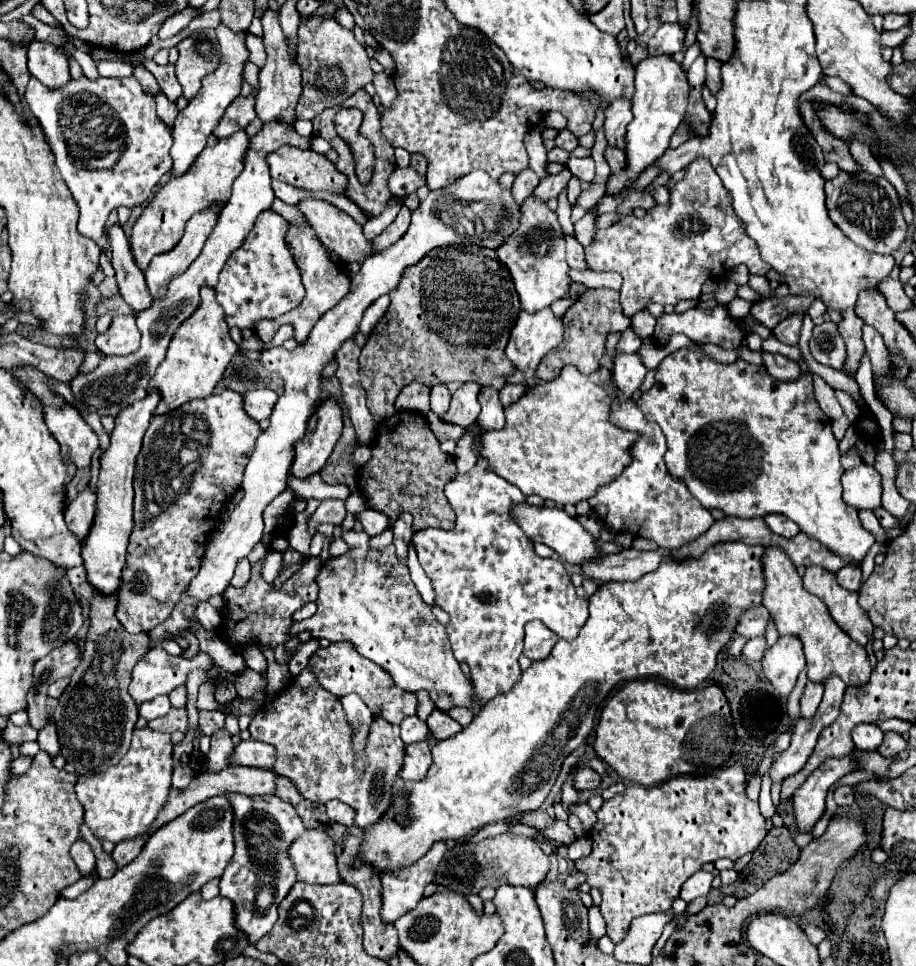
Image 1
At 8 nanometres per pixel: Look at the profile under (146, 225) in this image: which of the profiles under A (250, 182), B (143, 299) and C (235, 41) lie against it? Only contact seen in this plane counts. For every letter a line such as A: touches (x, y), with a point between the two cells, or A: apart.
A: touches (239, 172)
B: touches (133, 257)
C: touches (191, 164)

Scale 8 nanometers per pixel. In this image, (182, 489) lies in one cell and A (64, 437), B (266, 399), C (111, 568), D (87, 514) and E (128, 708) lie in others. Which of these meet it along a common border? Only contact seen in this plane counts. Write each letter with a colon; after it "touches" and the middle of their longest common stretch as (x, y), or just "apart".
A: apart
B: touches (245, 411)
C: touches (132, 503)
D: apart
E: touches (121, 624)

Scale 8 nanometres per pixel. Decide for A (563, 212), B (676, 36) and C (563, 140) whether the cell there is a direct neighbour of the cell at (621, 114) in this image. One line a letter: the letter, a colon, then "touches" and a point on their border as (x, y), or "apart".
A: apart
B: apart
C: apart

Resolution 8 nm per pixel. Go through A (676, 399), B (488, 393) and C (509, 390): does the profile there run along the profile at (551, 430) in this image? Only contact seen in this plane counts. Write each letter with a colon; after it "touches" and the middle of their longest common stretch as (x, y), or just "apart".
A: apart
B: touches (503, 424)
C: touches (517, 399)

